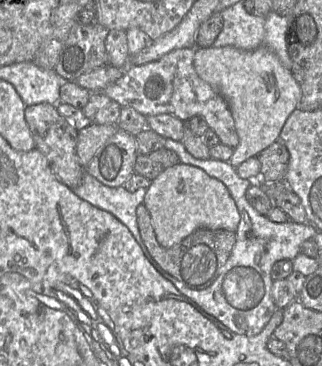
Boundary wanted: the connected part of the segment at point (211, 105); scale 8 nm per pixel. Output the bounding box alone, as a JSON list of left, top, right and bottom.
[103,48,239,149]

